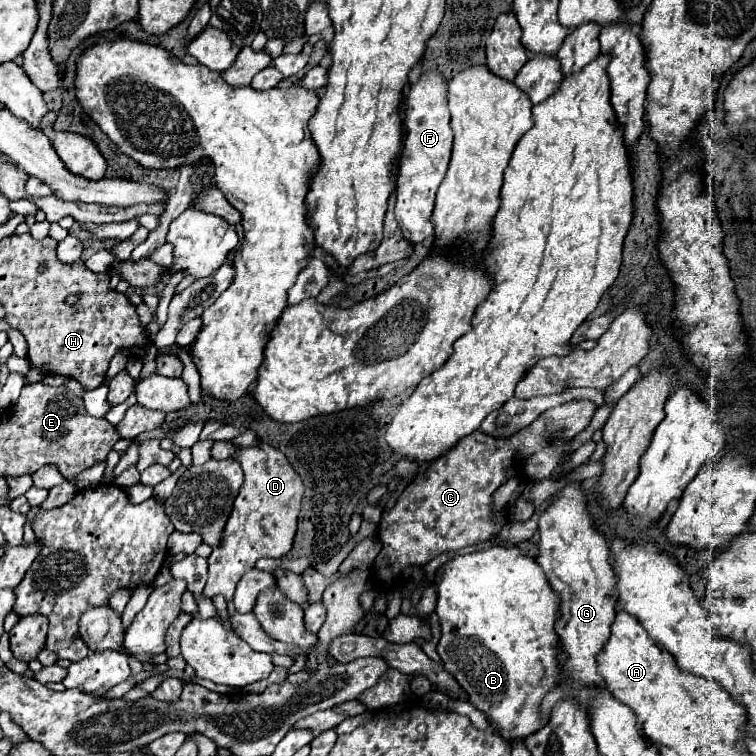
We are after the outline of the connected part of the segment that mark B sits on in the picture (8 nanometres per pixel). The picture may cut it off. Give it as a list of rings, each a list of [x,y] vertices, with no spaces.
[[[496,546],[464,556],[456,556],[436,574],[440,620],[438,654],[444,662],[444,670],[450,672],[460,688],[468,694],[468,702],[486,714],[492,728],[508,740],[526,740],[548,724],[542,718],[542,698],[558,684],[558,634],[554,622],[558,620],[558,594],[550,590],[546,576],[538,562],[524,556],[516,546]]]

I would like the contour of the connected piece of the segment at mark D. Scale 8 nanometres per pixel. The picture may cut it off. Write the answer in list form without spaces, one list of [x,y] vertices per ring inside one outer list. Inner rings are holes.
[[[256,444],[238,448],[232,458],[240,462],[244,470],[244,484],[236,498],[234,510],[228,518],[224,540],[212,550],[208,558],[208,586],[204,588],[208,598],[222,594],[228,602],[234,596],[238,580],[254,568],[260,558],[282,558],[288,554],[297,532],[298,515],[301,508],[304,484],[288,464],[286,456],[272,446]]]

